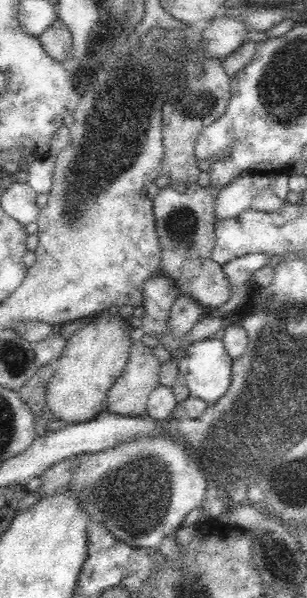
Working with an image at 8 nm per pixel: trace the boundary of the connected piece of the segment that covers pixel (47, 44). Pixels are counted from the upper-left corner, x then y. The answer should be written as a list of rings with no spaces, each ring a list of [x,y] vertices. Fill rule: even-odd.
[[[56,18],[49,28],[46,28],[43,33],[37,37],[43,49],[58,62],[67,64],[69,56],[71,56],[72,36],[65,23],[59,18]]]

